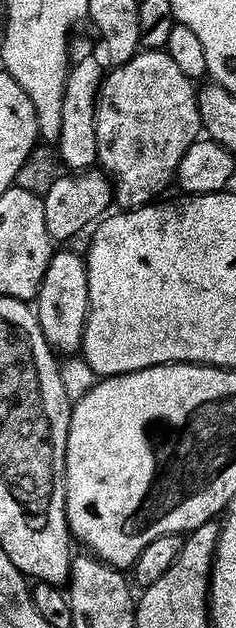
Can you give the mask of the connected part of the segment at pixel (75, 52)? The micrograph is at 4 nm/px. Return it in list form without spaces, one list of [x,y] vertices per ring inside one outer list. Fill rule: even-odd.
[[[74,36],[70,40],[69,55],[72,61],[63,87],[63,127],[59,127],[59,139],[55,143],[60,164],[69,171],[92,169],[97,165],[95,111],[97,93],[101,90],[103,80],[103,68],[92,57],[92,53],[93,45],[87,38]]]

